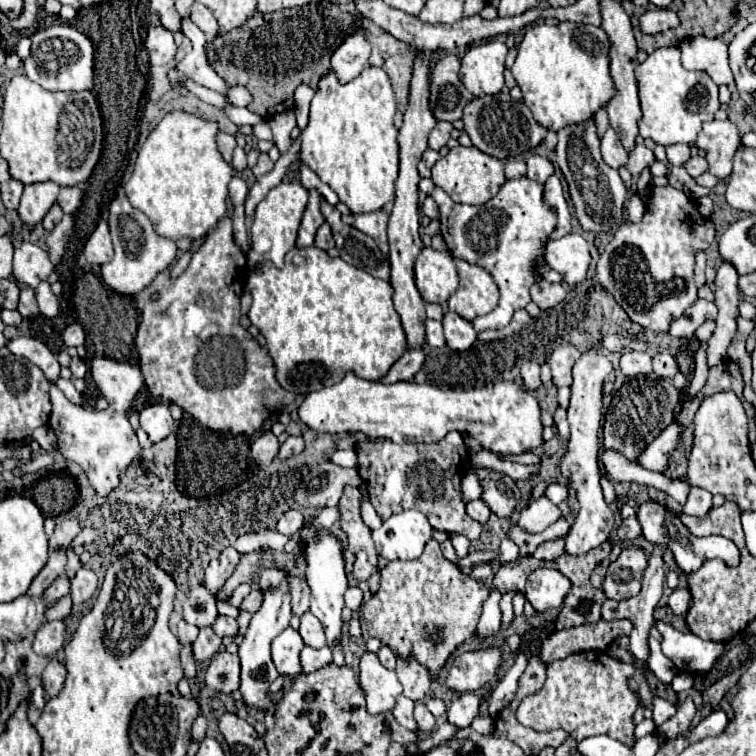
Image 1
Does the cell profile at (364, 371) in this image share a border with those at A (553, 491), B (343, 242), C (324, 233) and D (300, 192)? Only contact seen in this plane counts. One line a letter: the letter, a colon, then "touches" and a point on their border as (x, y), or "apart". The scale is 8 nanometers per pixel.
A: apart
B: touches (362, 269)
C: touches (319, 248)
D: touches (284, 260)

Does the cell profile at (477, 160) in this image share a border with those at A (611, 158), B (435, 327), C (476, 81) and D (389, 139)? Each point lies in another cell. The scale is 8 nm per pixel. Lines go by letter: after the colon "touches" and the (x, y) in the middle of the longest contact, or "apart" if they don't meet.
A: apart
B: apart
C: apart
D: apart

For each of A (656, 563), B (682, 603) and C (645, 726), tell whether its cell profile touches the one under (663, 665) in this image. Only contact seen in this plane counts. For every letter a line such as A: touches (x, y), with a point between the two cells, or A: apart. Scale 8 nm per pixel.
A: touches (648, 645)
B: apart
C: apart

